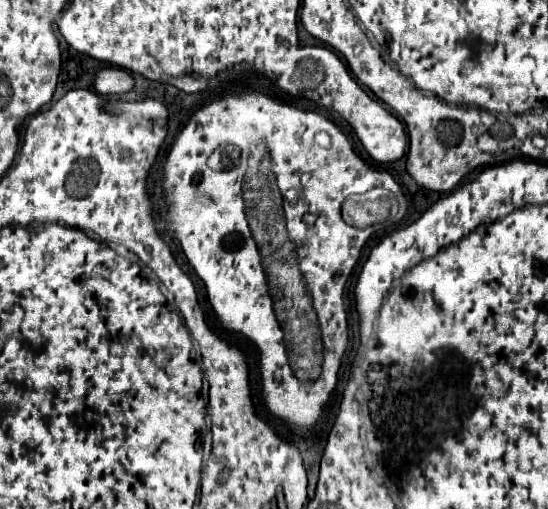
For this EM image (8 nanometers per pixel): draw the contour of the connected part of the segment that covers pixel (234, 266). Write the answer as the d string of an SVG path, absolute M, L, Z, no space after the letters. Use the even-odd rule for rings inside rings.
M240 89L226 91L202 105L184 125L180 135L174 139L164 161L162 199L168 205L168 221L172 225L174 235L180 239L186 259L206 285L208 301L214 313L228 331L246 337L258 347L262 397L268 411L274 417L298 429L312 429L322 417L324 407L328 405L330 395L338 383L338 371L349 344L348 308L345 303L344 285L358 263L368 237L378 227L385 227L385 222L390 223L390 219L393 218L394 223L398 223L408 213L408 199L404 197L402 187L394 181L394 177L388 171L372 169L356 153L351 139L330 118L314 111L300 111L298 107L282 103L280 99L264 91ZM318 133L326 133L328 141L320 143L316 139ZM250 213L282 213L282 217L286 217L286 229L296 245L300 273L306 281L308 293L312 295L312 307L318 315L320 333L324 341L322 375L312 385L300 383L294 377L292 365L288 363L284 331L280 329L278 315L274 313L274 301L268 291L268 279L262 275L262 259L258 245L248 227Z

